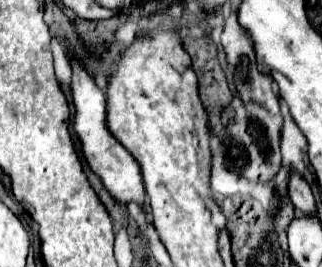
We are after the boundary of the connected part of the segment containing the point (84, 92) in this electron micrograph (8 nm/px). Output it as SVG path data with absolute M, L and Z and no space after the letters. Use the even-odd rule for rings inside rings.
M79 61L71 63L73 67L73 103L75 103L75 135L81 143L81 153L87 159L89 167L101 177L109 193L119 201L119 203L129 203L135 201L143 207L145 191L143 191L143 181L141 181L141 171L131 153L111 135L107 127L107 99L105 93L95 85L95 81L83 71Z

